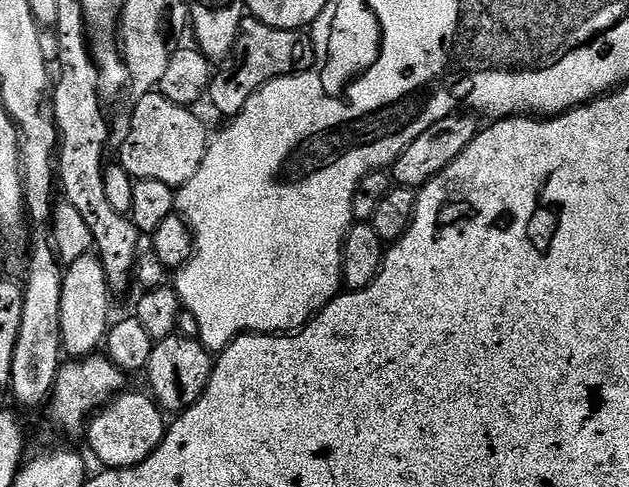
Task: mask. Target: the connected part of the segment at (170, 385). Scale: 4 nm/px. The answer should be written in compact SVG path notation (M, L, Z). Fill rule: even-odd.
M174 335L156 342L151 351L149 366L143 371L144 376L149 376L148 392L169 415L180 415L190 409L205 394L205 388L213 374L214 354L196 336L181 336Z

